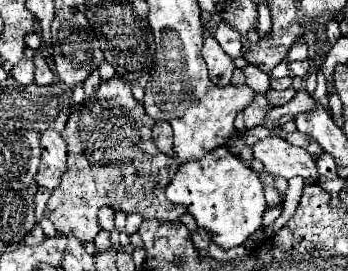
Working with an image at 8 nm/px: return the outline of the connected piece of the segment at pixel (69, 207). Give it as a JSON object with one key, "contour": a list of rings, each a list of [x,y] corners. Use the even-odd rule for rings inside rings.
{"contour":[[[117,75],[109,81],[101,79],[93,99],[85,97],[81,105],[71,107],[65,131],[61,133],[69,147],[69,169],[61,177],[61,185],[51,191],[43,213],[57,233],[73,235],[81,243],[93,243],[99,233],[97,211],[101,207],[139,213],[143,219],[161,219],[161,215],[171,219],[169,213],[179,213],[181,205],[175,205],[165,197],[165,187],[177,173],[179,163],[155,147],[151,137],[153,125],[155,119],[145,113],[143,103],[133,97],[131,87]]]}

